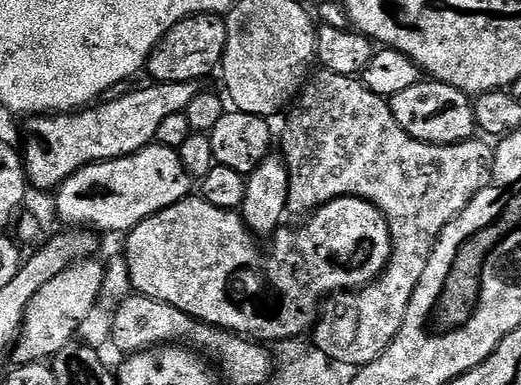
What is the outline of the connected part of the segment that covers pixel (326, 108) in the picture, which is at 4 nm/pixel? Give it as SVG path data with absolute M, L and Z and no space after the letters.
M325 69L319 72L293 100L286 128L282 131L280 155L286 160L290 174L286 210L291 216L305 217L328 201L354 195L376 205L376 209L380 209L386 218L390 230L390 260L382 274L367 287L329 296L323 302L312 328L313 346L317 350L323 351L333 362L343 362L361 369L383 355L396 333L400 333L404 313L408 313L412 293L416 285L420 285L424 269L428 269L428 257L432 257L440 233L468 206L475 193L490 182L495 148L481 143L486 141L478 137L448 145L416 141L404 133L400 125L396 125L389 102L372 93L357 78L337 75Z

